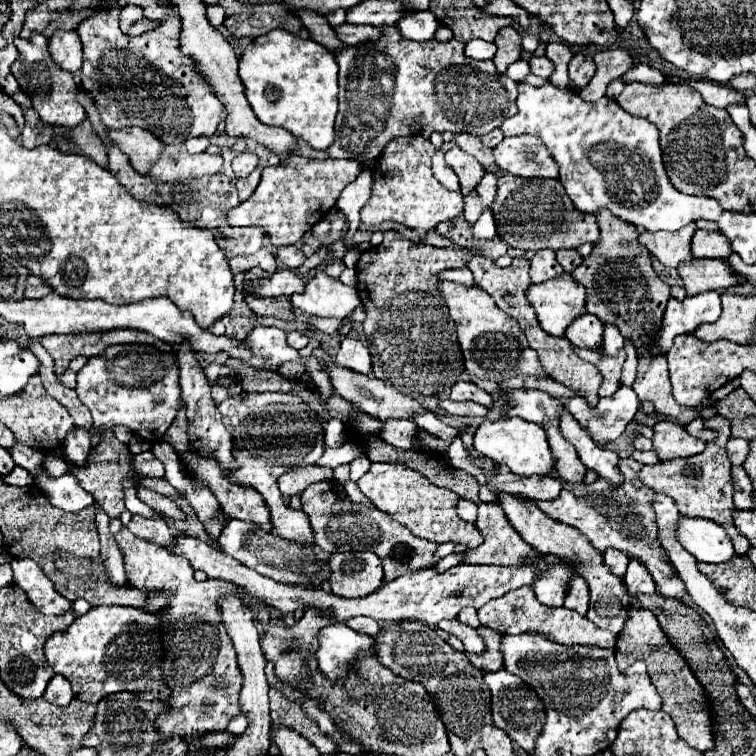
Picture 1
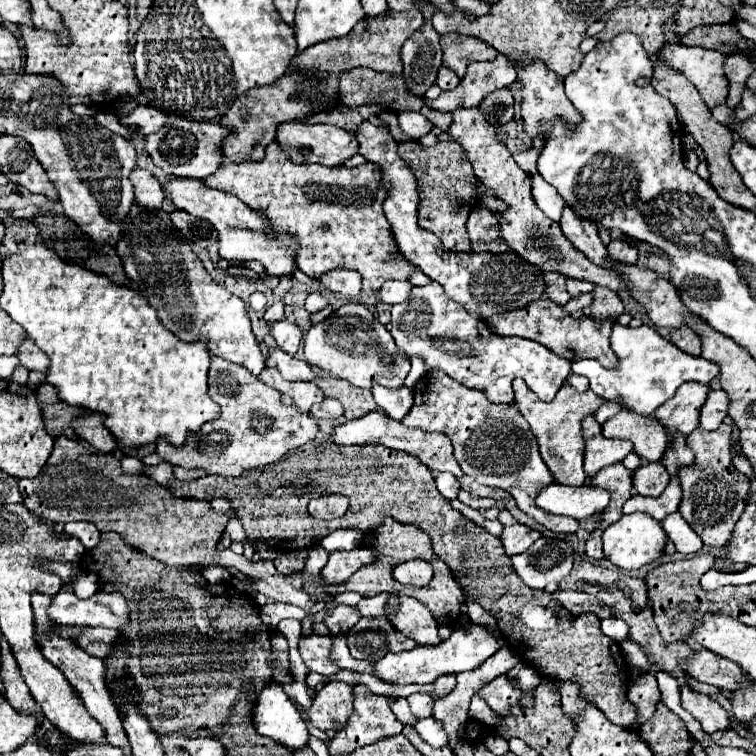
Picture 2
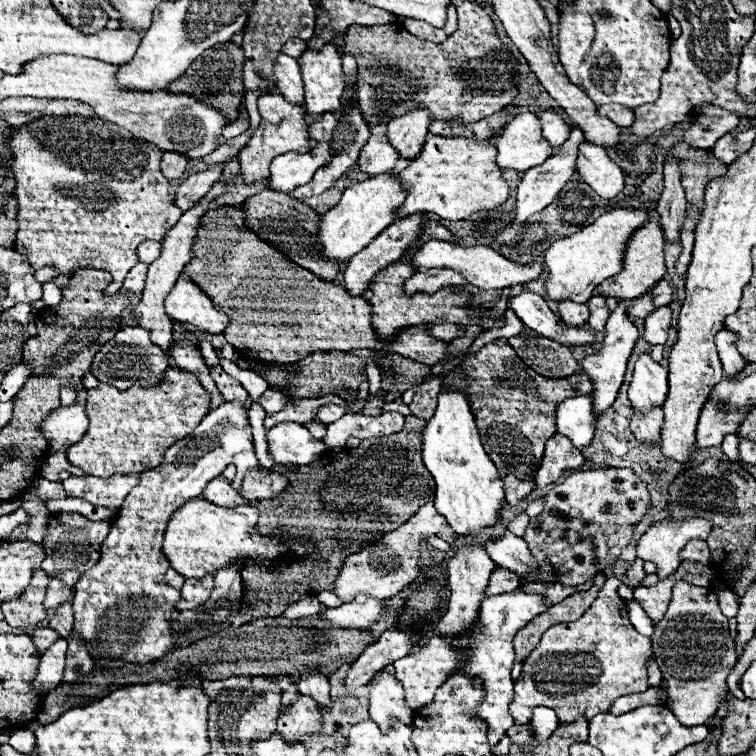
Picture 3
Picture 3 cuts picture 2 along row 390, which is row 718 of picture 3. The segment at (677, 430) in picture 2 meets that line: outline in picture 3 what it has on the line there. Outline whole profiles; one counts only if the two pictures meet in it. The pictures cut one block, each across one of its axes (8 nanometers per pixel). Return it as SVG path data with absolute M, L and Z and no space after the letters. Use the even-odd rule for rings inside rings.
M676 582L668 612L654 626L654 634L650 638L652 654L668 684L666 708L686 728L708 722L714 716L722 696L728 694L726 678L738 660L734 640L728 632L728 618L720 612L714 590Z

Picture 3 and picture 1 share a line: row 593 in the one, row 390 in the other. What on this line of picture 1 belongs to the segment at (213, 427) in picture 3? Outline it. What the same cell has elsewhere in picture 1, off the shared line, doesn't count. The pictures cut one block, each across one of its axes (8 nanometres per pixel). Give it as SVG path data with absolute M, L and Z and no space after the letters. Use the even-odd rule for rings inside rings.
M114 346L102 356L90 358L84 368L78 372L78 384L76 394L84 406L92 412L94 418L94 430L106 430L118 424L128 426L136 436L140 436L146 442L160 442L164 438L164 432L172 424L178 408L180 408L180 386L178 386L178 366L176 360L168 354L162 354L158 350L144 350L140 346Z

